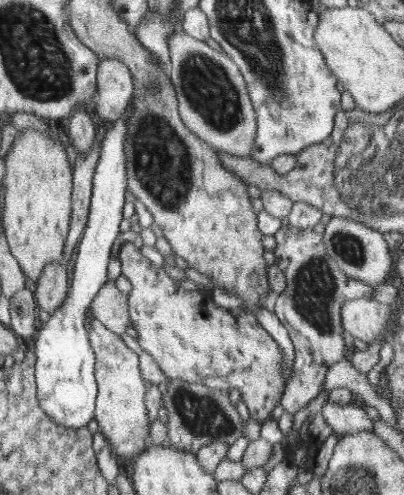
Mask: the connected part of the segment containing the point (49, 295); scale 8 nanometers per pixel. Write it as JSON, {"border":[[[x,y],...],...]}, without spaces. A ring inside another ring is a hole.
{"border":[[[52,262],[46,266],[40,280],[36,282],[36,294],[39,308],[50,315],[61,308],[69,294],[65,264]]]}

